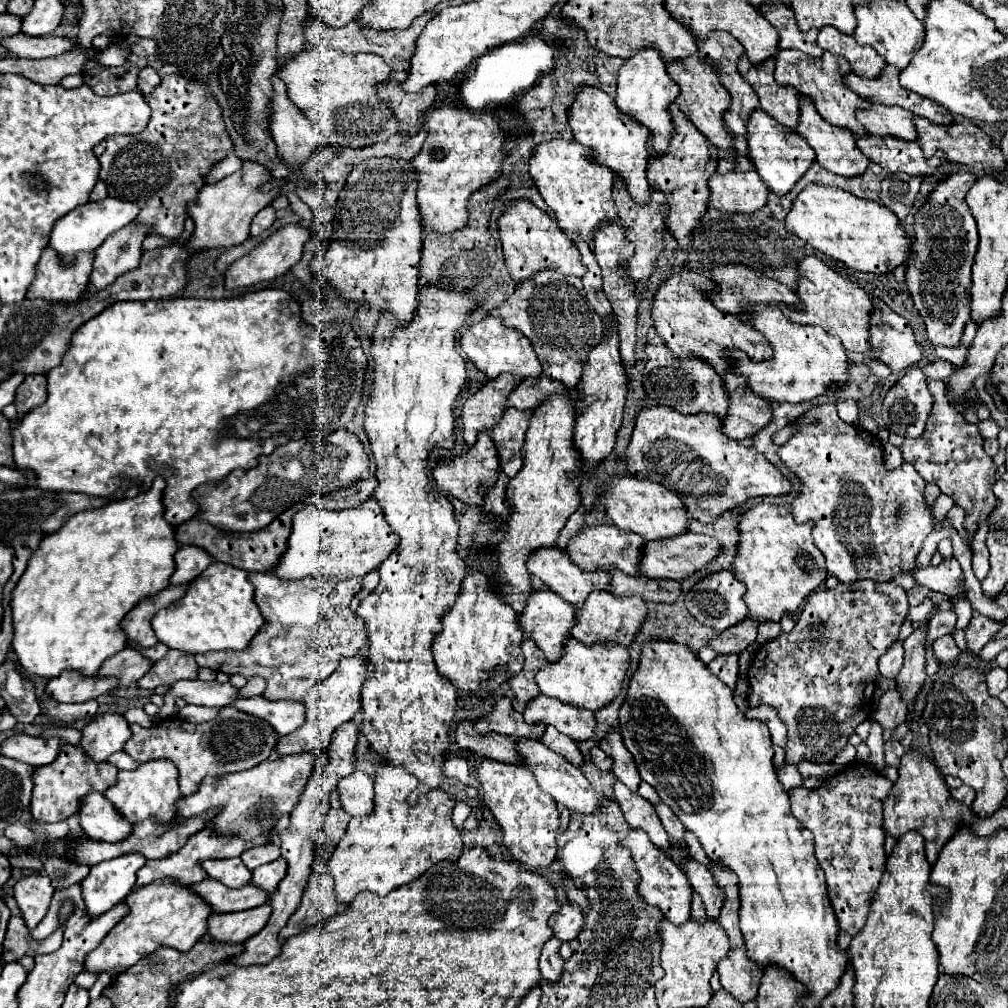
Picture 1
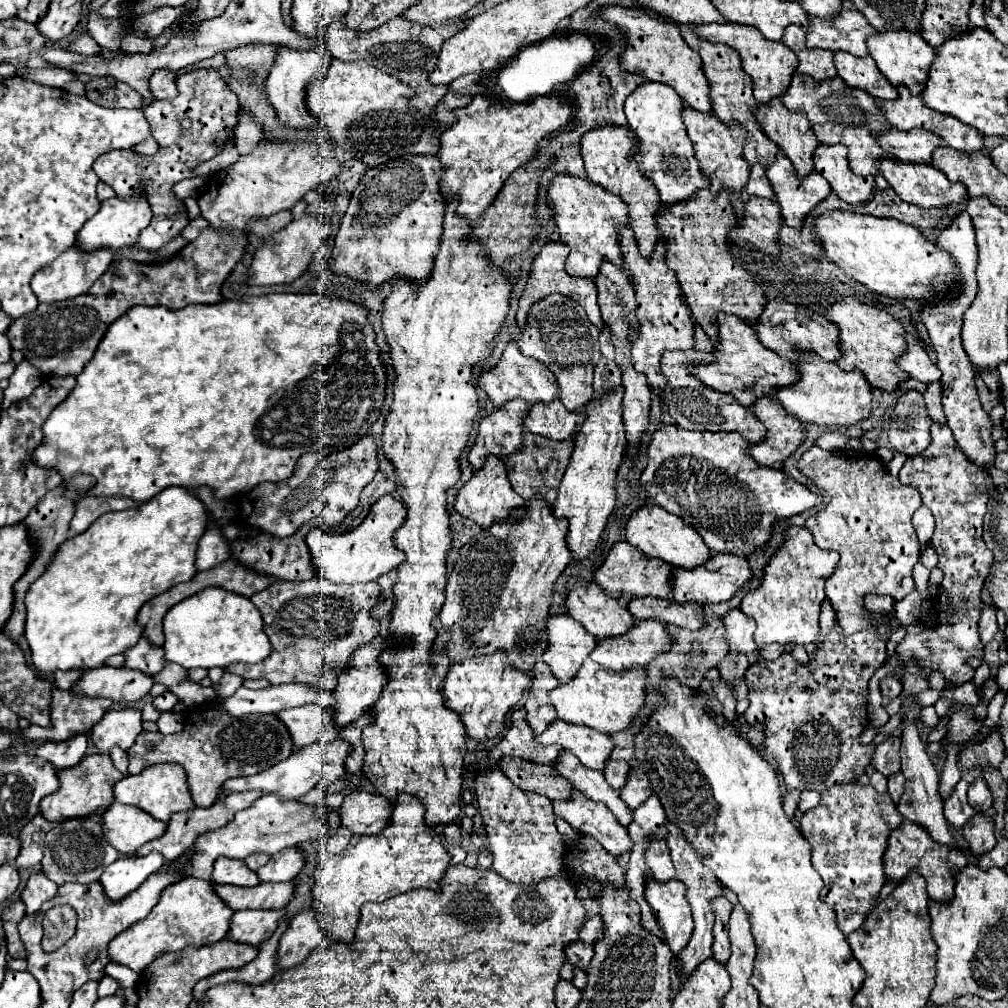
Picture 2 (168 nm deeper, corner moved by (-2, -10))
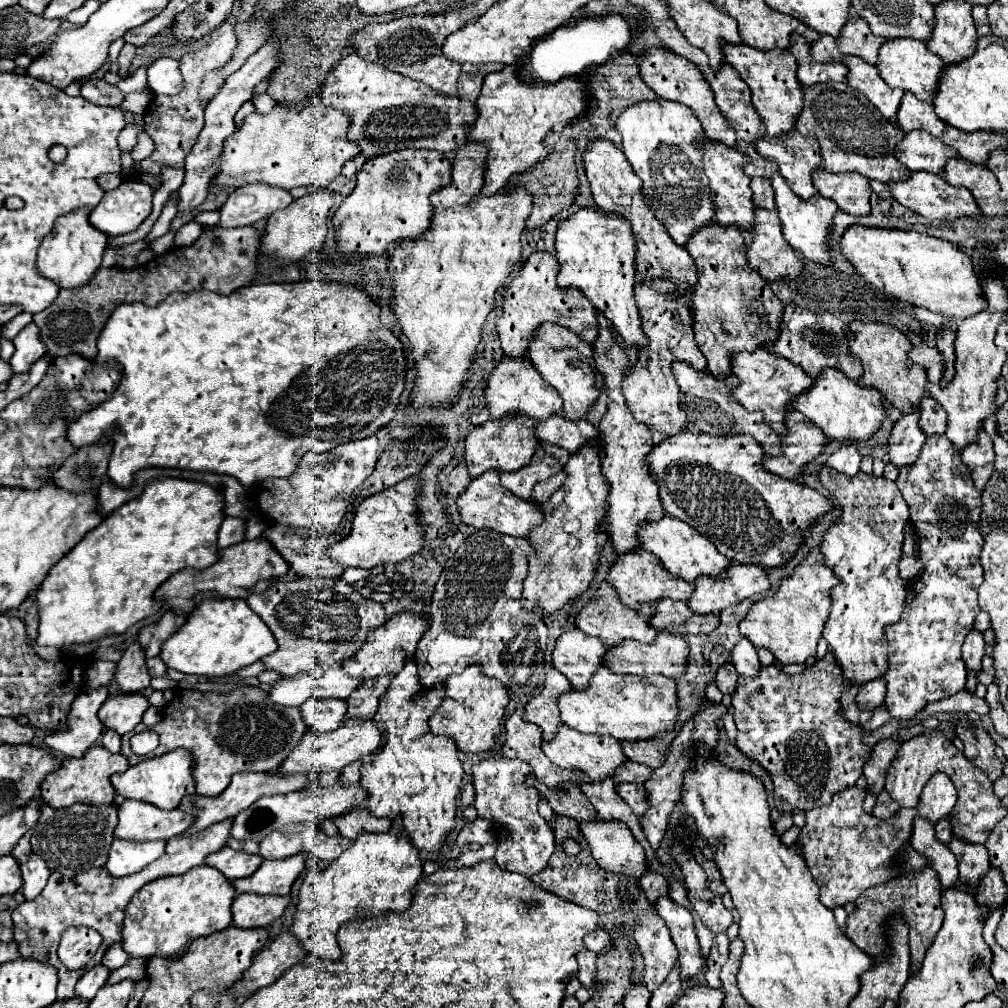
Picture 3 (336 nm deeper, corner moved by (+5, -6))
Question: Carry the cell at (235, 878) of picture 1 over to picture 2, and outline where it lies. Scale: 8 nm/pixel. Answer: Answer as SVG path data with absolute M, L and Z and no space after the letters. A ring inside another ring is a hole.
M217 858L211 874L215 884L233 884L233 886L255 886L259 884L257 872L249 870L243 860L233 858Z

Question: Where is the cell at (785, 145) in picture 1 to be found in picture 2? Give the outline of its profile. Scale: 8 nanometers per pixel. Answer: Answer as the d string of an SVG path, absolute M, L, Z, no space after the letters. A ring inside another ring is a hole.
M783 154L767 166L767 178L781 204L783 222L795 230L799 230L809 212L831 194L831 186L817 172L811 172L803 180L797 178L795 168Z

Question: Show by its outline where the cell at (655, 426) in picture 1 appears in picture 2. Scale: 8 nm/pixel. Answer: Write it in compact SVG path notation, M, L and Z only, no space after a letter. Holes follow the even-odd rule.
M663 426L659 432L653 434L653 440L649 444L649 464L641 474L643 490L653 504L665 508L671 514L677 514L679 518L683 518L683 522L695 528L703 536L705 544L713 550L713 554L755 554L771 540L773 526L779 520L801 514L821 504L823 498L799 484L783 470L761 468L755 460L751 460L751 454L747 454L747 450L749 442L741 434L713 434L685 430L679 426Z

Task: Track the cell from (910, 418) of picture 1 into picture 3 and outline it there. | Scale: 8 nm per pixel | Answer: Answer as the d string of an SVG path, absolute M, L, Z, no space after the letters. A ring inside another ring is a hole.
M914 408L910 414L902 414L902 418L894 422L888 438L888 454L892 464L908 466L918 458L926 438L924 432L920 430L918 420L920 420L920 408Z

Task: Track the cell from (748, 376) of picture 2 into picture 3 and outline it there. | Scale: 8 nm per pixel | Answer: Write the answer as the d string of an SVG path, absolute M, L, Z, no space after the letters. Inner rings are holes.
M756 348L754 352L734 352L732 354L732 372L738 376L738 386L732 390L732 396L750 412L762 412L764 422L778 432L784 434L784 410L788 408L790 400L812 384L812 378L794 366L782 356L770 354L766 348Z

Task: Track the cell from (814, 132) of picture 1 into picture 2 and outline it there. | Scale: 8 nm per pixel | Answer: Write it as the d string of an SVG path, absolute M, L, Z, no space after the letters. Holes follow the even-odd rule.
M819 146L815 150L815 170L831 184L833 192L847 204L863 204L869 200L869 186L875 186L873 176L855 176L847 166L847 148Z

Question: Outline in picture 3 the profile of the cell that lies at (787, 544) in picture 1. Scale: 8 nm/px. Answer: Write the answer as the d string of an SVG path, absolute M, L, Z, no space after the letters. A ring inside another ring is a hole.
M814 548L812 552L808 552L808 556L794 568L792 576L786 576L780 580L780 586L776 590L776 594L762 598L758 602L754 602L746 614L746 618L740 622L740 632L742 636L748 636L748 640L756 646L756 648L768 648L772 650L772 654L782 662L782 664L804 664L810 656L816 654L816 644L822 636L822 628L824 622L828 618L828 606L830 606L830 598L828 598L828 590L836 584L836 574L832 572L832 568L822 566L822 554Z

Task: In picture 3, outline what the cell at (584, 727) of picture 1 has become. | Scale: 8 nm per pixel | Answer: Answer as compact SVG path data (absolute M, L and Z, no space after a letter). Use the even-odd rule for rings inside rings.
M562 724L558 726L552 740L542 742L544 754L560 768L580 768L584 774L588 774L592 780L602 780L614 774L614 768L626 760L622 754L620 742L616 738L600 738L598 734L582 734L574 728Z

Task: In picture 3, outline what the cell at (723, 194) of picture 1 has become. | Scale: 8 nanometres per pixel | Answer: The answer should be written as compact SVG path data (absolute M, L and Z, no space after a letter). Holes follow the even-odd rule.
M756 208L756 218L752 226L752 244L748 246L748 264L756 268L764 278L796 278L804 262L784 240L780 230L780 218L776 210Z

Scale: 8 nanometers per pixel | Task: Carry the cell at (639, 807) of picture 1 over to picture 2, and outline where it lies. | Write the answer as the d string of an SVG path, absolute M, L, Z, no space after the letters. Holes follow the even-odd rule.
M651 840L649 848L647 848L647 866L651 868L653 872L653 878L659 880L659 882L667 882L667 880L675 880L677 874L675 874L675 866L671 862L671 856L669 856L669 848L663 840Z

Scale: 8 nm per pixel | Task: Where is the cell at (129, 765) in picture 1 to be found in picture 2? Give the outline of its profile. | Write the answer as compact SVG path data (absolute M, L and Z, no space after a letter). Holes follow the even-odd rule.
M115 746L115 748L111 748L109 754L111 754L111 758L113 758L115 768L127 776L127 752L125 752L125 750L119 750L119 748Z

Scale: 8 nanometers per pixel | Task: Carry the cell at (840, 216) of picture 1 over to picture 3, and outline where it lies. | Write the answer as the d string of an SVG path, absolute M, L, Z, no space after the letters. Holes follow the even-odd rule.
M848 226L840 238L840 250L842 256L856 268L856 272L876 286L880 292L894 296L902 302L908 302L912 306L924 306L930 312L950 316L950 318L968 318L972 314L978 314L984 310L986 300L982 296L980 278L974 272L972 258L962 252L952 242L920 234L920 232L906 232L906 230L894 230L894 228L872 228L872 226Z

